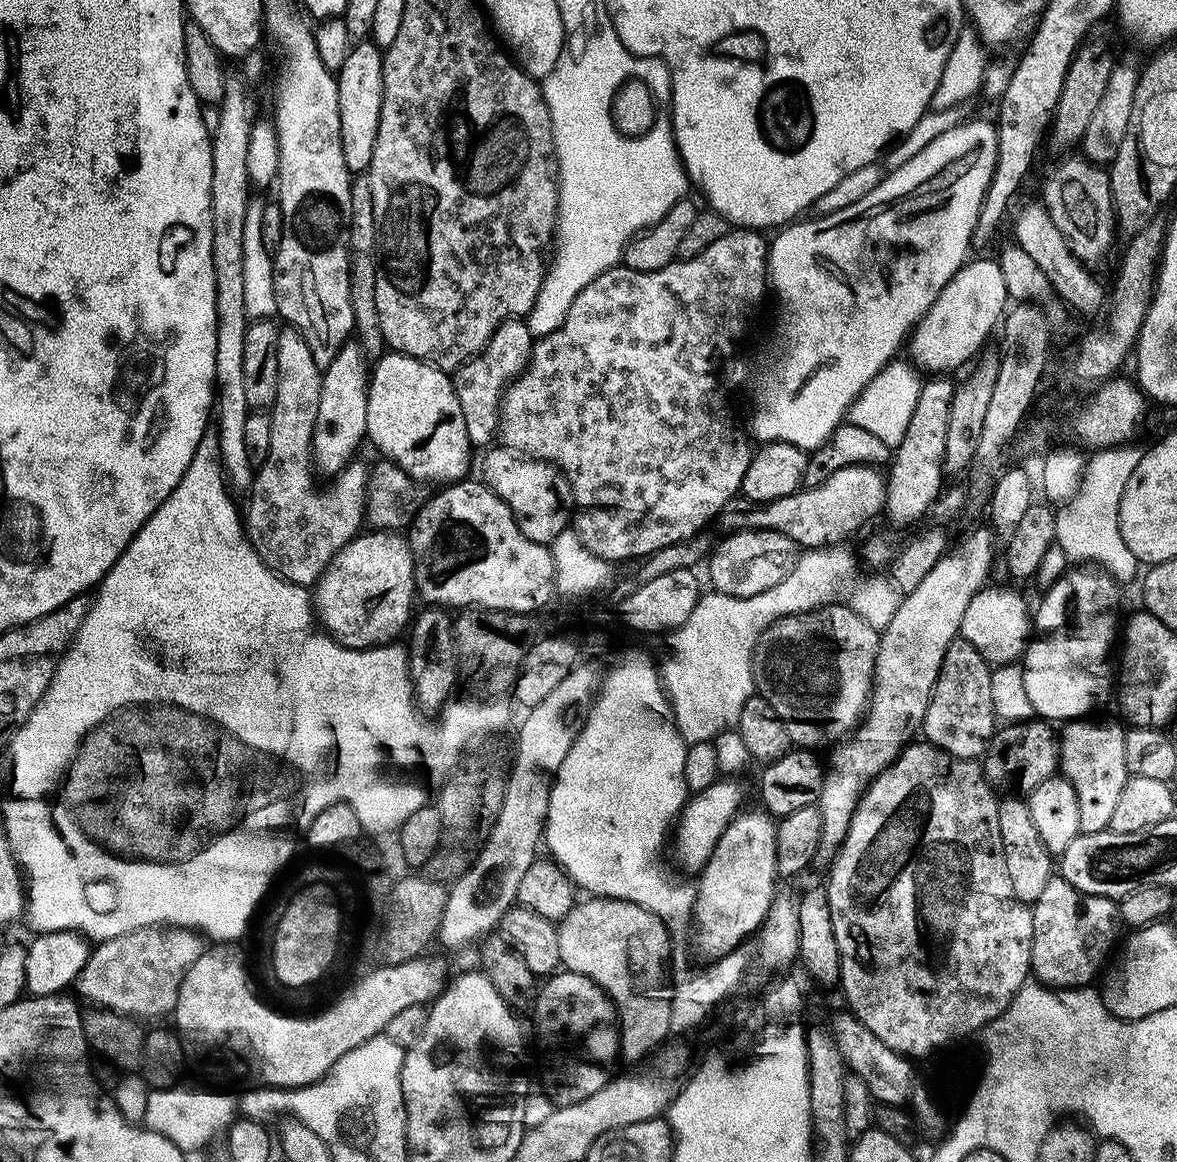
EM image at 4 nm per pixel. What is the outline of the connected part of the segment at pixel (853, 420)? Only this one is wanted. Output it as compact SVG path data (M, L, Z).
M897 358L880 371L860 392L860 397L848 408L847 423L854 426L862 426L862 430L868 430L870 434L882 438L889 446L895 446L902 442L906 434L906 426L910 426L910 416L914 414L914 408L918 406L918 394L922 376L911 363Z

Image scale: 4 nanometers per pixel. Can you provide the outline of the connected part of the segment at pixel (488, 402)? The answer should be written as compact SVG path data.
M523 319L507 320L494 330L490 342L486 342L477 356L456 369L452 385L458 394L458 406L462 406L462 418L466 421L466 434L473 446L488 446L497 439L504 392L528 365L533 343L531 327Z

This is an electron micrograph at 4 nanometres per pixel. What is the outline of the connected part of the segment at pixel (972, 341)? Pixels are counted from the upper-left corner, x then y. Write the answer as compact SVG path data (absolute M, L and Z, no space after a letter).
M969 259L956 271L954 278L946 282L940 297L912 329L906 344L906 352L912 355L911 363L928 374L952 374L989 343L992 327L1001 323L1009 304L1006 278L1002 278L999 263L995 259Z

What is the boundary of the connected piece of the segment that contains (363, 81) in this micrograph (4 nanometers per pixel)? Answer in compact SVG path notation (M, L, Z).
M365 38L353 43L346 62L342 62L336 76L338 86L338 114L340 115L340 133L342 134L342 158L346 158L349 173L367 173L370 158L374 154L374 142L378 134L378 122L382 110L384 83L384 53L371 39Z

